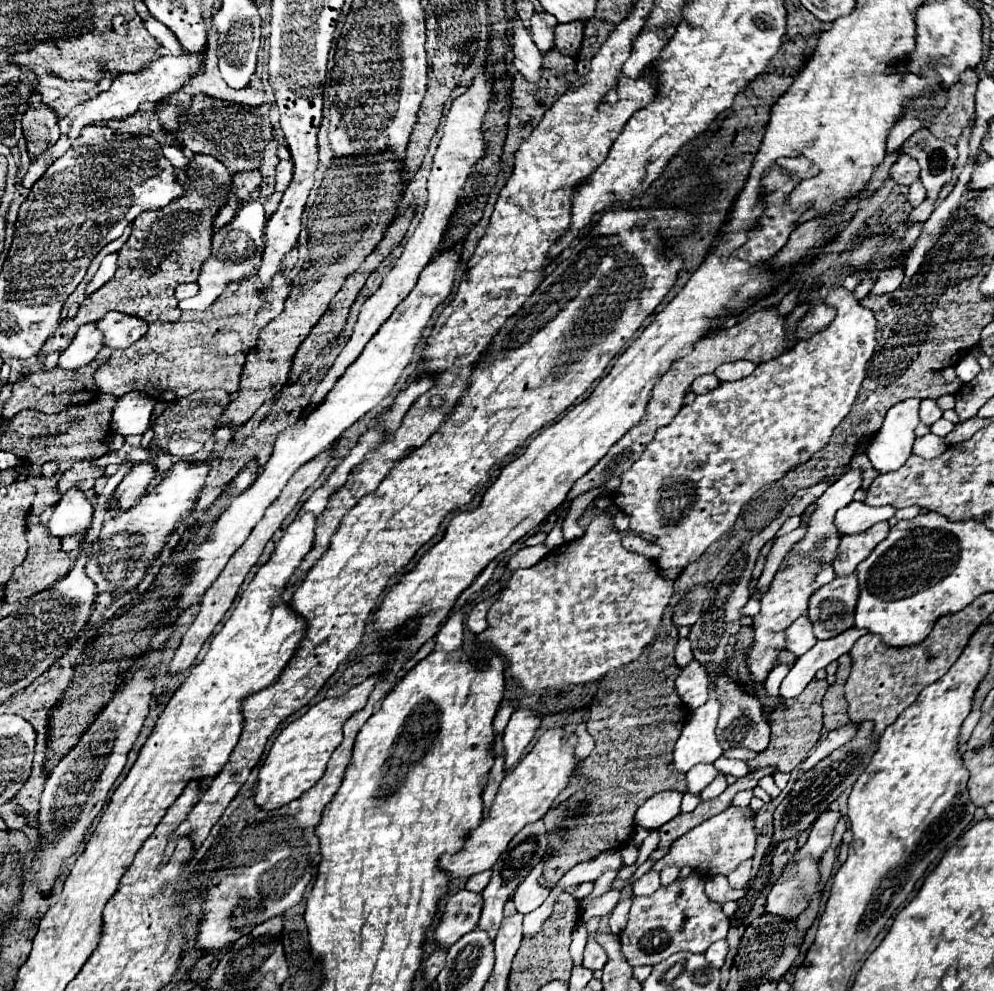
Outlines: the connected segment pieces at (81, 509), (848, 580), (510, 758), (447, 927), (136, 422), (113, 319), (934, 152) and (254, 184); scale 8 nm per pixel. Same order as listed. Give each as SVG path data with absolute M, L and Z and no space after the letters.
M70 489L62 495L62 499L54 505L48 523L44 523L48 535L54 537L74 537L80 535L82 539L88 537L92 525L94 507L86 499L80 489Z
M846 575L846 577L836 577L828 585L822 585L814 595L810 597L810 607L806 611L806 617L814 625L814 635L816 639L830 639L836 637L838 633L850 629L854 625L854 607L858 599L858 583L856 575Z
M522 709L512 713L504 735L502 735L502 743L504 743L504 771L510 771L522 757L526 745L532 741L534 731L540 727L540 715L530 711L530 709Z
M466 889L452 895L446 903L444 915L442 915L440 925L434 933L434 939L438 941L438 945L450 947L462 935L470 933L478 923L482 903L484 903L484 899L480 893L470 893Z
M127 393L118 399L112 411L112 431L128 437L128 435L142 435L148 429L151 412L156 404L146 393Z
M110 311L110 315L104 315L100 321L96 321L96 327L102 331L106 347L126 349L146 333L148 323L126 313Z
M918 129L902 145L902 151L910 153L920 163L920 179L928 191L926 199L908 213L906 221L926 221L934 211L934 201L940 193L940 187L952 179L952 167L958 157L956 147L940 141L928 129Z
M254 169L254 171L248 171L248 173L234 173L232 177L232 183L234 183L234 195L238 199L238 203L244 203L252 191L258 189L262 177L260 177L260 171Z

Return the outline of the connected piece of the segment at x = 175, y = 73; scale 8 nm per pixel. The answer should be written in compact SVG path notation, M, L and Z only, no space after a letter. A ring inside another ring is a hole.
M182 51L182 55L178 55L178 57L168 55L168 57L158 59L156 63L152 63L150 67L146 67L144 71L140 71L140 73L136 73L136 75L118 75L118 77L112 81L112 87L110 87L108 91L98 93L96 97L78 103L66 117L62 117L62 119L58 121L60 131L62 131L62 133L60 133L60 139L58 139L50 149L46 149L38 159L32 161L28 173L26 173L24 179L22 179L22 185L30 189L30 187L46 173L46 169L50 167L50 163L54 163L54 159L58 159L60 155L64 155L66 149L80 137L80 131L82 131L84 127L94 125L94 123L98 123L98 121L126 119L126 117L134 115L142 103L164 99L166 95L170 95L170 93L178 91L182 85L186 85L186 83L198 73L198 69L202 67L202 61L204 61L204 53Z

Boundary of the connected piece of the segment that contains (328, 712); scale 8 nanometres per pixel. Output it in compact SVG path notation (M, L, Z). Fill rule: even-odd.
M386 671L370 675L364 683L350 687L342 697L326 697L308 709L300 719L292 721L274 741L266 761L260 767L258 783L254 787L254 801L262 809L276 809L306 793L324 775L326 763L332 751L342 743L342 725L360 709L364 709L368 695L374 685L384 677Z

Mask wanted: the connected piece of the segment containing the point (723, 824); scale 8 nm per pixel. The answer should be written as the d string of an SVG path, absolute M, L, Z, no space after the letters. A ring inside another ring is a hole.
M728 807L726 811L706 819L704 823L696 825L682 837L678 837L668 853L654 863L654 871L662 871L664 867L690 867L694 873L702 877L714 875L730 875L742 861L754 855L756 847L756 831L754 831L754 813L750 807Z

